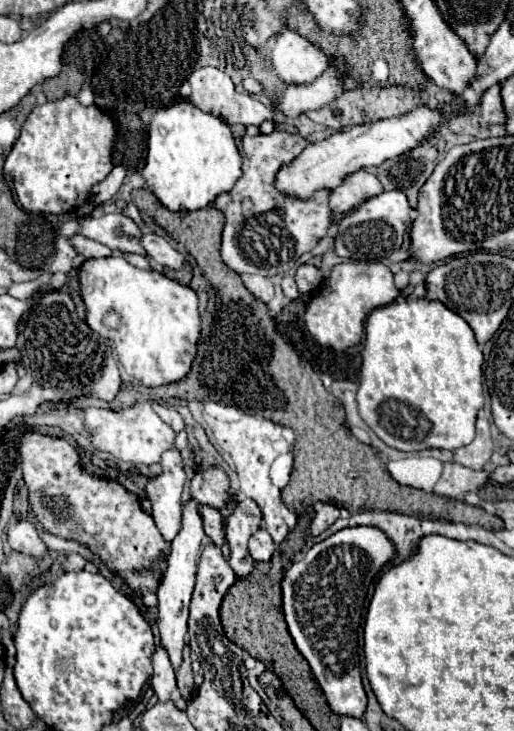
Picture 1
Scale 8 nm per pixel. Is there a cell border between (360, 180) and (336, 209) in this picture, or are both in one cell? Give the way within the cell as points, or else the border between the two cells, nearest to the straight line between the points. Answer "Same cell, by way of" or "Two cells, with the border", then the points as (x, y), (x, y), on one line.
Same cell, by way of (347, 196)

